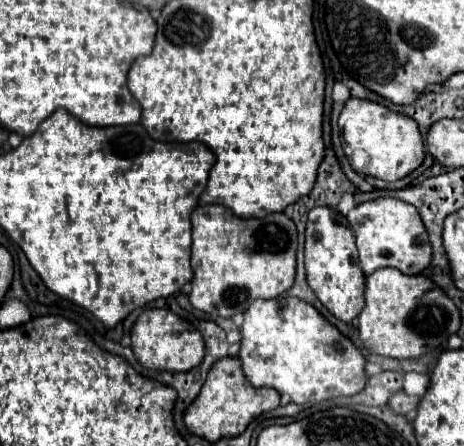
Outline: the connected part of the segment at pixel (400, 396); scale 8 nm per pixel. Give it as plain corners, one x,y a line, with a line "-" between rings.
395,393
391,399
389,399
389,407
399,413
399,415
407,415
409,411
415,411
417,409
417,403
419,403
419,397
409,397
405,393

